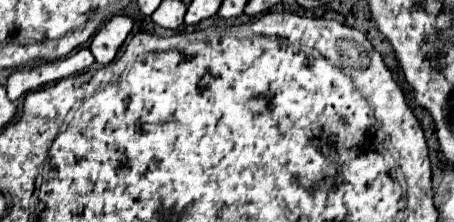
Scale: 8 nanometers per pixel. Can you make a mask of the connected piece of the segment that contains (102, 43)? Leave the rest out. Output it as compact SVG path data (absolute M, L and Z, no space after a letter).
M112 17L92 39L90 51L100 65L108 65L122 43L126 41L128 33L132 31L132 19L130 17Z

